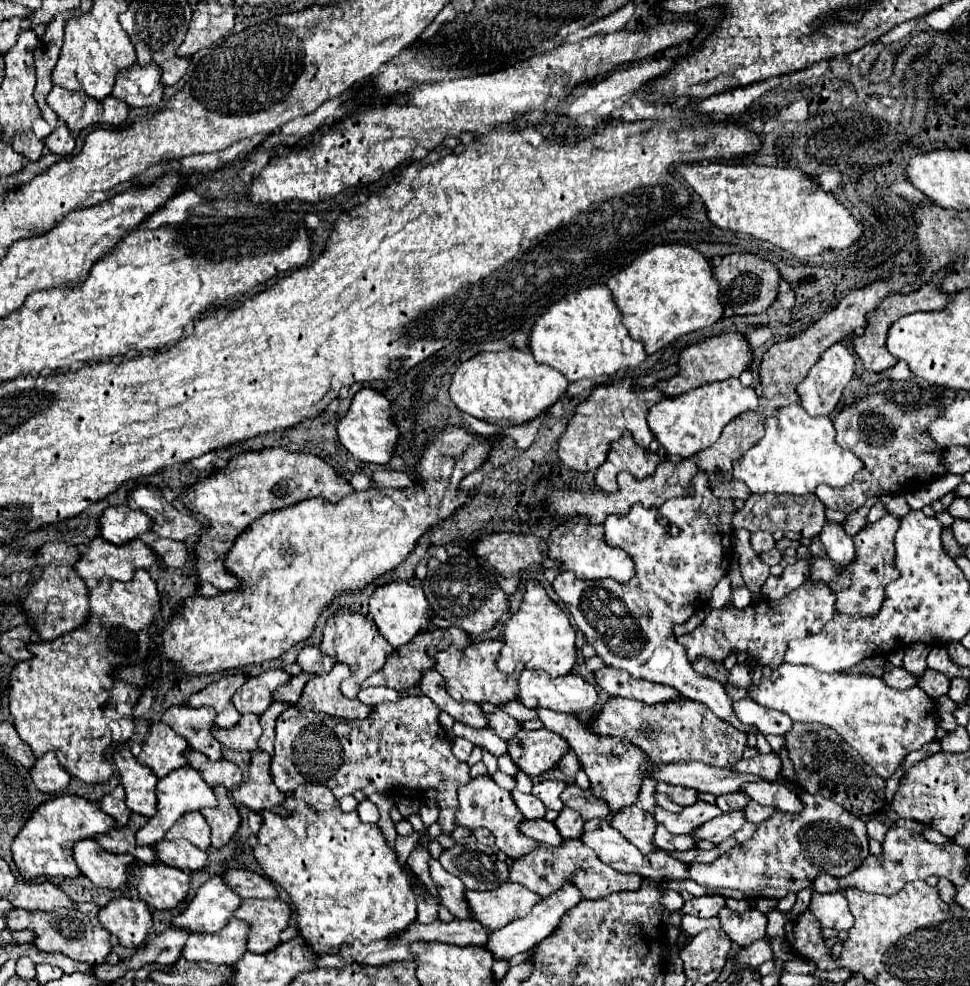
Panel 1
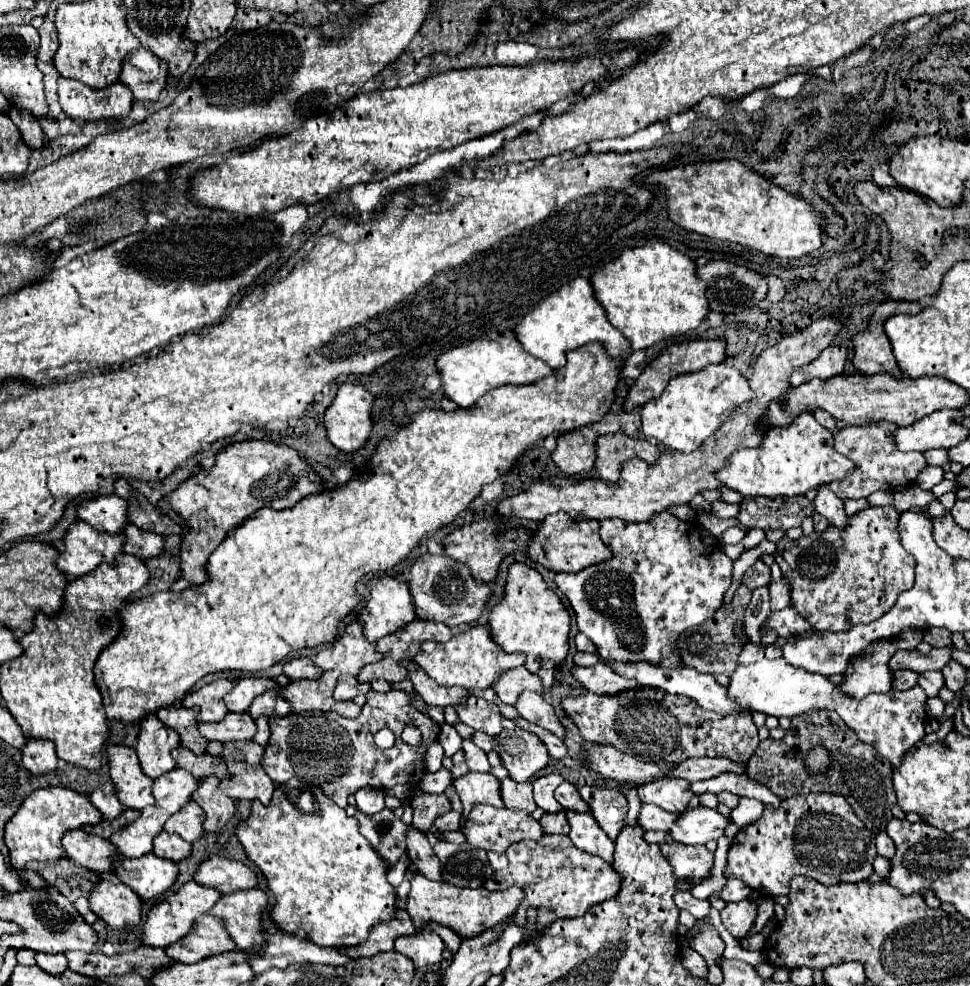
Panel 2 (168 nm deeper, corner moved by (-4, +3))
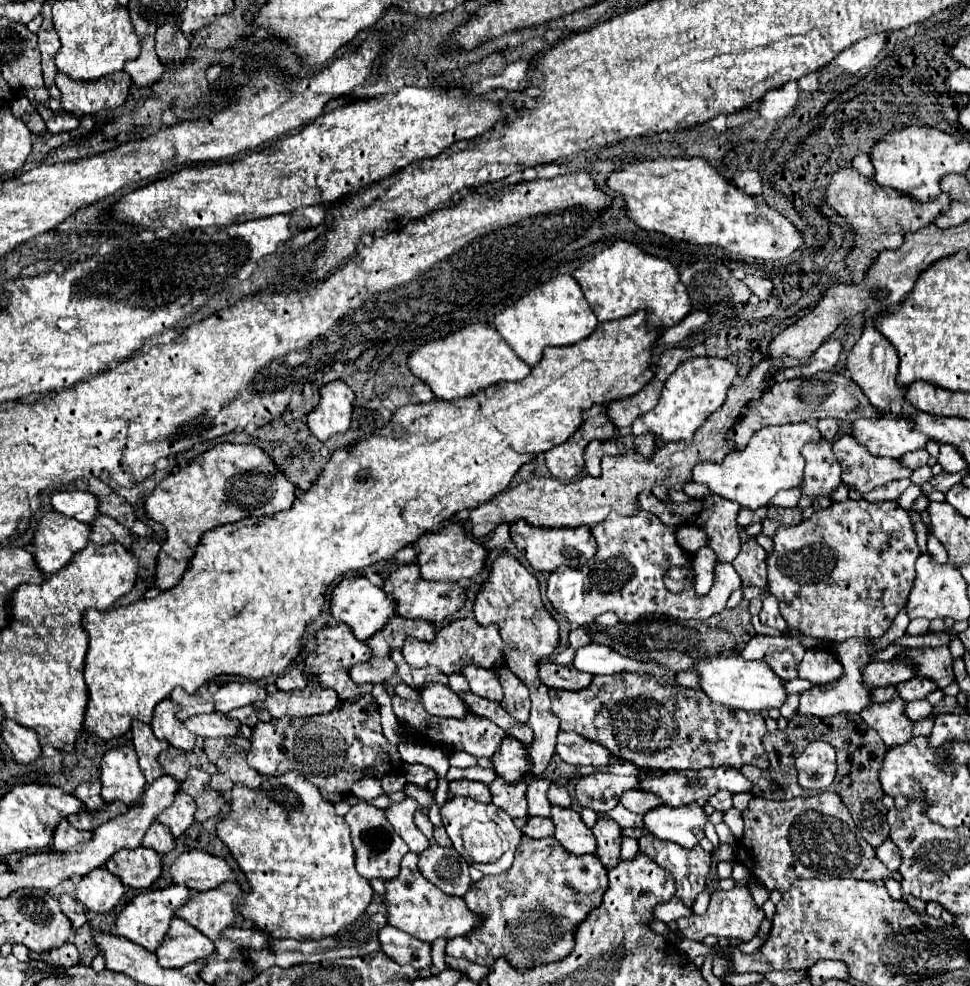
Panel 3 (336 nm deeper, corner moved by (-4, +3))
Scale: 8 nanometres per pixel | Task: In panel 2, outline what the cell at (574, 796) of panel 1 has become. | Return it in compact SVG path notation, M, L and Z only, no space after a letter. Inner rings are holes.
M562 782L556 788L556 800L566 808L566 810L576 810L576 812L590 812L590 804L580 798L580 792L574 784Z

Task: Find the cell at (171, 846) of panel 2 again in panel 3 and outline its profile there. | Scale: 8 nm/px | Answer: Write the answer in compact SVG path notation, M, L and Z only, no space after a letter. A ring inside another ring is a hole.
M152 822L152 826L144 834L142 846L152 848L158 854L166 854L166 852L170 852L174 848L174 836L170 834L168 826L164 826L160 822Z

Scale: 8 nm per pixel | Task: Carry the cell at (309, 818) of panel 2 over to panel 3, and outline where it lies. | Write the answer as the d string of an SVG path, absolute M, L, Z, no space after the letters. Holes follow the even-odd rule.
M290 770L282 776L266 778L254 790L236 782L230 792L230 804L230 814L216 824L216 836L228 846L246 876L250 890L240 898L238 910L246 920L252 920L258 930L272 938L320 940L336 934L336 930L364 914L372 902L372 888L366 878L356 874L348 826L334 814L334 806L322 798L320 790L300 772Z

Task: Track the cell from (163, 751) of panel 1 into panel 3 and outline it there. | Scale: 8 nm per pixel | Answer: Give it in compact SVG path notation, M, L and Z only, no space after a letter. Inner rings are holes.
M132 722L132 744L140 760L140 770L146 778L146 782L154 782L158 776L162 776L162 768L158 766L158 754L160 750L166 750L170 744L164 740L158 740L152 734L152 728L142 722Z

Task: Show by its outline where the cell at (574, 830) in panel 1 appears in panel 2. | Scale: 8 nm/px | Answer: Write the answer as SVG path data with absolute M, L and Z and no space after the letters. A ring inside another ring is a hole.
M560 810L556 814L544 814L540 824L544 826L546 834L568 834L570 832L566 810Z

